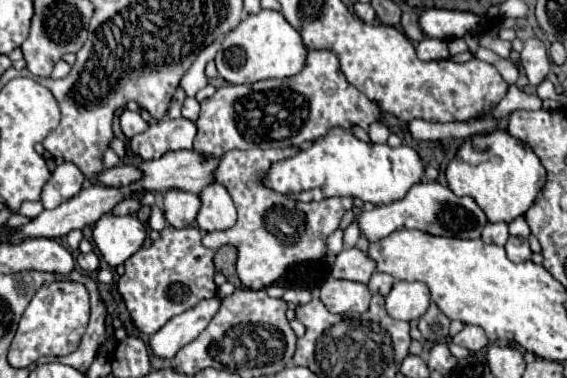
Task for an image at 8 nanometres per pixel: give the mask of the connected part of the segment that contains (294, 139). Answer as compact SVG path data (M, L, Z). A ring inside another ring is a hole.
M308 51L304 69L286 79L266 79L256 85L226 85L220 87L210 99L202 101L202 111L196 121L198 133L194 137L194 151L204 157L222 157L222 153L232 149L268 149L268 147L300 147L306 141L314 141L326 135L332 127L350 129L352 125L360 125L368 129L370 123L380 121L380 109L372 103L364 93L352 87L340 71L338 57L330 51Z

